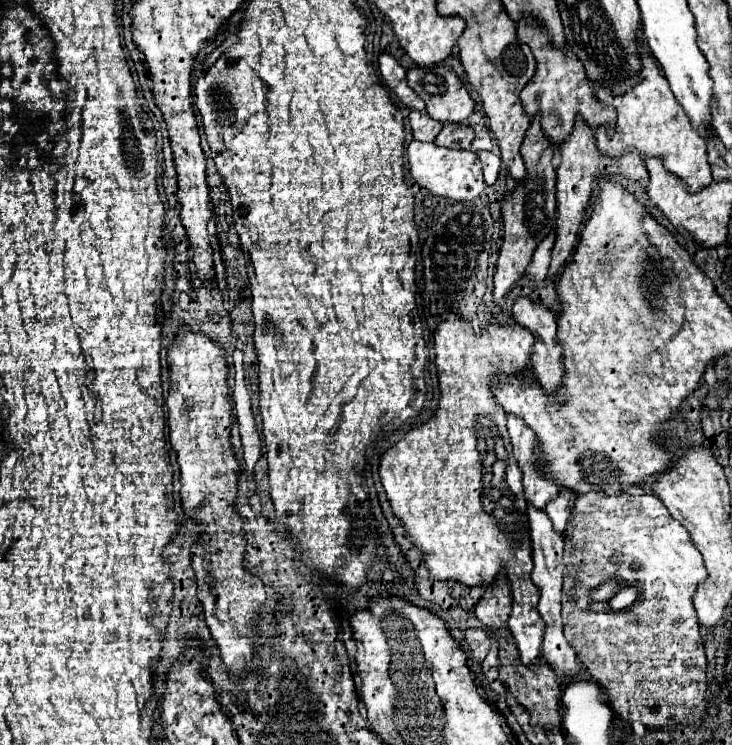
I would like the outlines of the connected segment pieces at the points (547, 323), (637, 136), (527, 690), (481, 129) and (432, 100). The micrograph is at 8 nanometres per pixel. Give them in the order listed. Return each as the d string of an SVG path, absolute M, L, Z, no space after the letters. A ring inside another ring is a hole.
M518 297L512 315L516 323L530 329L534 335L534 351L530 355L530 365L538 381L546 391L558 391L562 381L562 347L556 343L556 317L544 305L532 301L530 297Z
M642 43L638 55L642 65L642 81L630 91L614 95L612 91L606 91L606 87L594 85L594 93L600 99L600 103L612 105L616 109L616 125L612 137L608 137L606 127L596 129L598 149L604 155L624 155L628 151L638 151L642 157L664 157L666 169L684 179L690 191L700 191L702 187L712 183L712 173L706 157L706 139L690 131L690 119L686 119L686 113L682 111L682 107L678 107L670 85L666 83L666 77L662 75L662 71L658 71L654 57L650 55L650 51L646 51Z
M492 629L492 637L498 641L500 647L500 681L508 687L508 691L518 699L518 703L530 713L532 725L542 727L560 727L560 683L554 671L542 663L542 657L538 657L532 665L524 665L520 661L516 643L512 639L512 633L508 629Z
M470 123L470 127L474 129L476 137L472 141L472 151L490 151L492 149L492 139L490 139L490 133L484 125L476 125L476 123Z
M414 67L408 71L408 85L424 99L426 103L426 111L430 113L432 119L442 121L442 123L464 123L472 111L474 111L474 99L470 97L468 89L464 87L464 83L460 81L460 77L448 69L448 67Z

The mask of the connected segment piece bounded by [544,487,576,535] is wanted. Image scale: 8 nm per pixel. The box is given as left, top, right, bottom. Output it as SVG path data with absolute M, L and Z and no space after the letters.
M560 487L558 499L554 499L554 503L546 503L546 507L544 507L544 511L548 513L548 517L550 517L552 523L554 523L556 533L560 533L560 535L562 535L564 529L566 529L568 517L570 517L572 507L574 507L574 499L576 499L574 491L570 491L570 489L566 489L566 487Z

